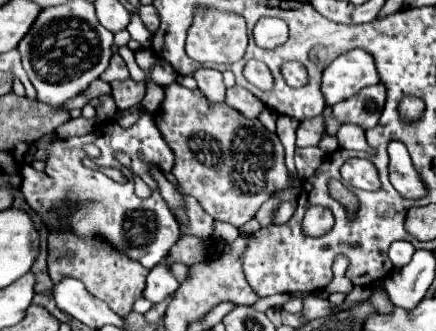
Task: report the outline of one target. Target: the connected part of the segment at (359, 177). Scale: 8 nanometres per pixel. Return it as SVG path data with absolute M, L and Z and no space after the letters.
M349 158L341 166L341 176L349 186L359 190L377 190L381 188L377 168L373 168L373 162L365 158Z

